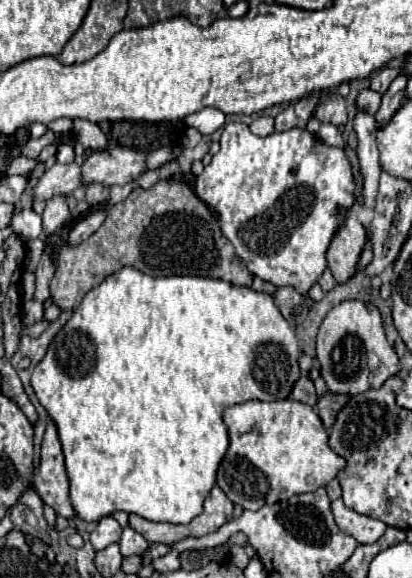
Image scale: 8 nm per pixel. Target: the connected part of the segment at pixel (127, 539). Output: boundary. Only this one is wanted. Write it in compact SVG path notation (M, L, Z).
M125 527L125 529L123 529L123 537L121 537L119 545L121 545L121 555L123 555L123 557L141 555L141 553L149 547L149 543L145 541L145 537L139 535L137 531L133 531L131 527Z

